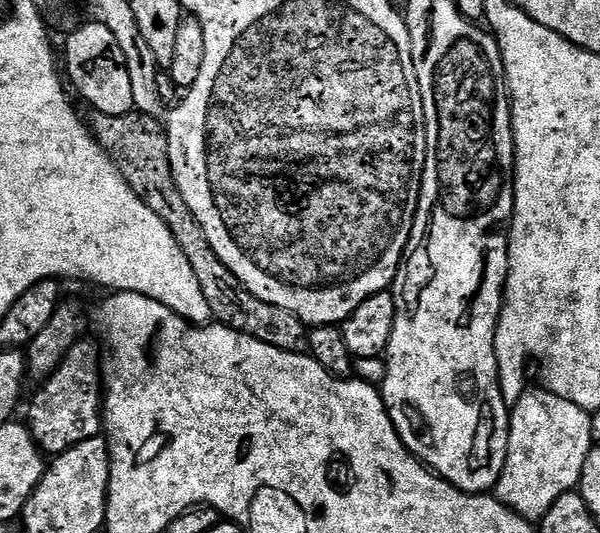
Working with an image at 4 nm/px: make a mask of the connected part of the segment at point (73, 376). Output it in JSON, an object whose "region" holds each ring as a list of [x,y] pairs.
{"region":[[[79,340],[68,352],[68,356],[52,372],[47,382],[41,383],[30,402],[30,419],[28,425],[35,444],[46,456],[57,456],[68,448],[80,444],[89,438],[99,437],[104,430],[104,387],[102,385],[102,371],[100,369],[100,350],[87,340]]]}

